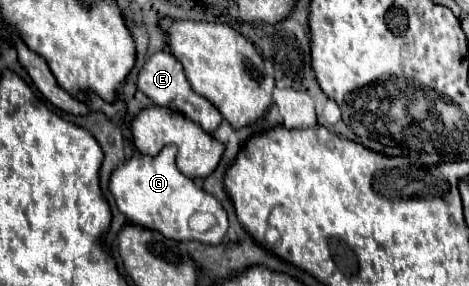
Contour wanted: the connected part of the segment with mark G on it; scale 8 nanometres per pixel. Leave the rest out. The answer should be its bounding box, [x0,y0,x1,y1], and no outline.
[109,146,229,244]

